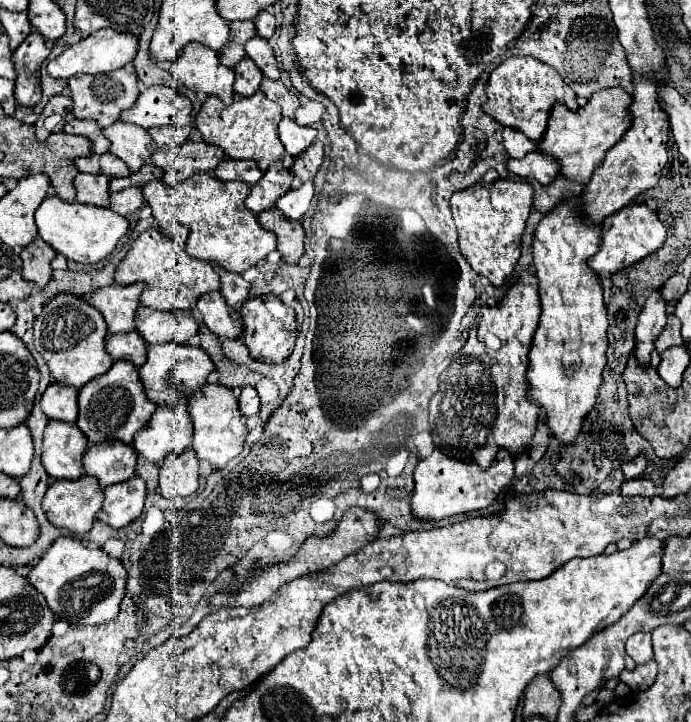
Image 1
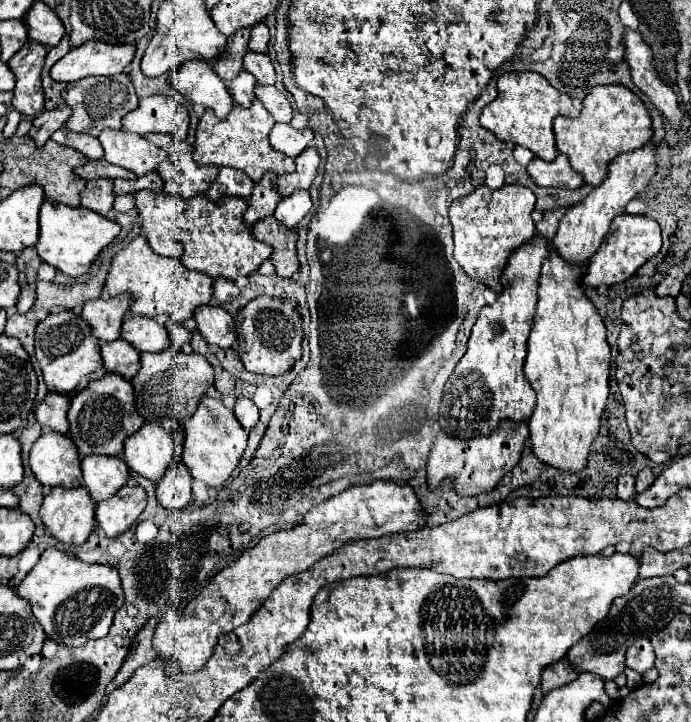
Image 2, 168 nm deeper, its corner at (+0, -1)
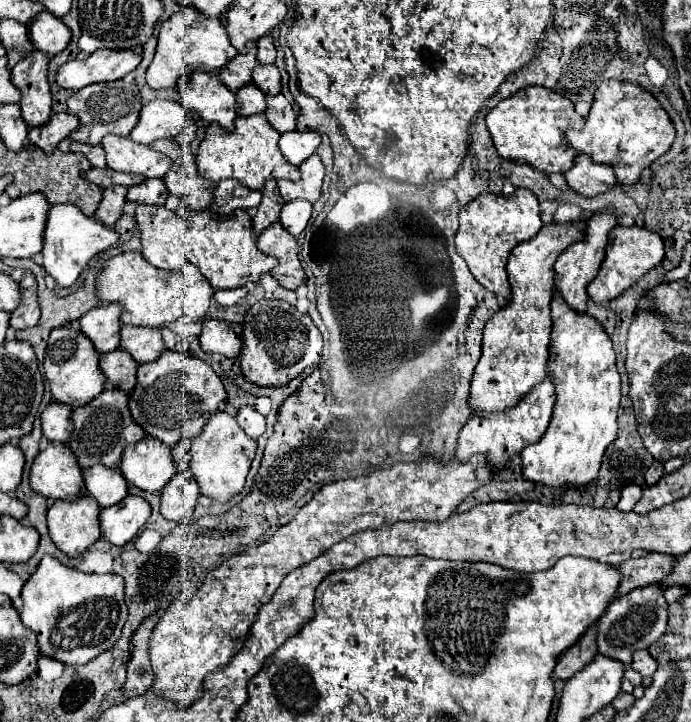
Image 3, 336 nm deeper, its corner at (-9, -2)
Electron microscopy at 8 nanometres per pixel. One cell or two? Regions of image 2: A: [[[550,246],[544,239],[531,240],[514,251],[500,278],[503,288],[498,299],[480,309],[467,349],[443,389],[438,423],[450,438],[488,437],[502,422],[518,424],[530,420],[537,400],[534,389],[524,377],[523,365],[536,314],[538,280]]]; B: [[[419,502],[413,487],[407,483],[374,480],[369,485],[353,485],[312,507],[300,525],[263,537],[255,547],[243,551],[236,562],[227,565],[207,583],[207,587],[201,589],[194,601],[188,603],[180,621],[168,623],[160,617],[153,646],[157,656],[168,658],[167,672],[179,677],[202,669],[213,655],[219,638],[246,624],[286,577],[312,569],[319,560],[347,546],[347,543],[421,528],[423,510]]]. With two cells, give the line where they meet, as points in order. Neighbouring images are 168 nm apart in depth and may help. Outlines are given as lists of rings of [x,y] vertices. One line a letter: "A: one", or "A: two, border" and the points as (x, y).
A: one
B: one

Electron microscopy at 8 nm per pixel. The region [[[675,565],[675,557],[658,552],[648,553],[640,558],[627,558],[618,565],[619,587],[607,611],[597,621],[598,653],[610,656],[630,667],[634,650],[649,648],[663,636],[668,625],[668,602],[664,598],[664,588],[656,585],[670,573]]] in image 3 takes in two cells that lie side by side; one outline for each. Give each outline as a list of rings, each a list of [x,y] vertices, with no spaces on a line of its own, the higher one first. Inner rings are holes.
[[[658,552],[623,560],[618,565],[620,583],[616,588],[614,599],[624,596],[635,588],[656,584],[670,573],[673,565],[675,565],[675,557]]]
[[[656,584],[635,588],[620,598],[613,599],[607,611],[597,621],[597,637],[598,653],[610,656],[623,662],[625,667],[630,667],[632,654],[634,650],[649,648],[657,639],[663,636],[668,625],[668,602],[664,598],[664,588]]]

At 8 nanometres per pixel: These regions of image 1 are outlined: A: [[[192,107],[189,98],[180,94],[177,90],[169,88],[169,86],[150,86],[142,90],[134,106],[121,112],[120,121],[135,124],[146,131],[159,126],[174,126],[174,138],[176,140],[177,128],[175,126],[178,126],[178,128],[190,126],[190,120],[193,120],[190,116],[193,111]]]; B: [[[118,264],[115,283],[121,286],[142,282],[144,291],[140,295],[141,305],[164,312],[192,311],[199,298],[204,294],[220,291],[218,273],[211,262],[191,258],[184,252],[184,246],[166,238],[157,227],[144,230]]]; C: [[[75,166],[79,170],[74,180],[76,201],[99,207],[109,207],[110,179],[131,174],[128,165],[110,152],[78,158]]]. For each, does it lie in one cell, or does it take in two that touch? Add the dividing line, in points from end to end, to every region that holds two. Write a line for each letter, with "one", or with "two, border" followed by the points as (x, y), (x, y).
A: one
B: one
C: two, border (79, 172), (104, 173), (111, 178)

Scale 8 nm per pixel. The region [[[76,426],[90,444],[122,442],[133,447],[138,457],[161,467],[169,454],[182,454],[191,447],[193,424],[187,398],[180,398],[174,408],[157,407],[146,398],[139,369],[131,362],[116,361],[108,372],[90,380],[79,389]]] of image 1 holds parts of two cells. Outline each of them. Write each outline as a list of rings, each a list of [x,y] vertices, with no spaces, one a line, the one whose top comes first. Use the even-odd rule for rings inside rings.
[[[125,361],[114,362],[108,372],[82,386],[77,400],[79,412],[75,423],[90,444],[119,441],[131,445],[134,435],[147,426],[157,407],[146,398],[139,369]]]
[[[180,398],[174,408],[167,405],[156,407],[147,426],[138,430],[137,434],[134,435],[133,442],[131,442],[131,446],[138,457],[150,461],[156,467],[161,467],[169,454],[182,454],[191,447],[193,424],[187,401],[187,398]]]

